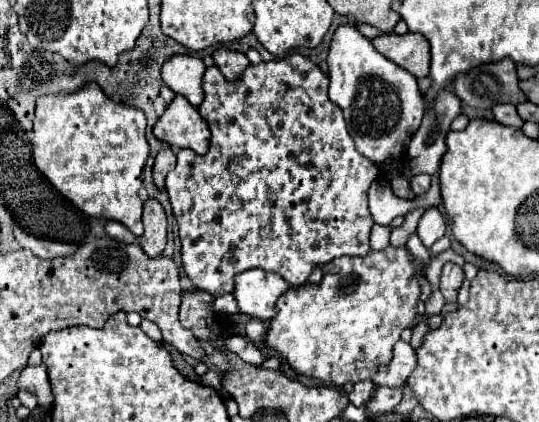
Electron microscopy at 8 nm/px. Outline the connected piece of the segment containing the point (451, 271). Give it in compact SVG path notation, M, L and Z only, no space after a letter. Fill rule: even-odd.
M447 263L443 267L443 273L441 273L441 293L447 301L455 301L457 299L457 291L463 283L465 275L463 275L463 269L455 263Z

